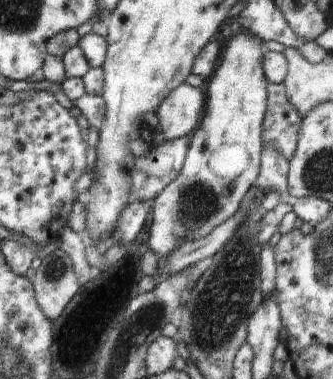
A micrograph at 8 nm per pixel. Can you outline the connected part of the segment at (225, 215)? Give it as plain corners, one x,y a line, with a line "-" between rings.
241,29
220,53
217,67
208,81
203,117
191,133
189,151
181,173
151,202
154,220
149,229
149,247
159,259
167,258
185,239
206,236
237,213
242,199
256,182
264,147
262,123
267,111
269,84
262,66
263,44
261,38

